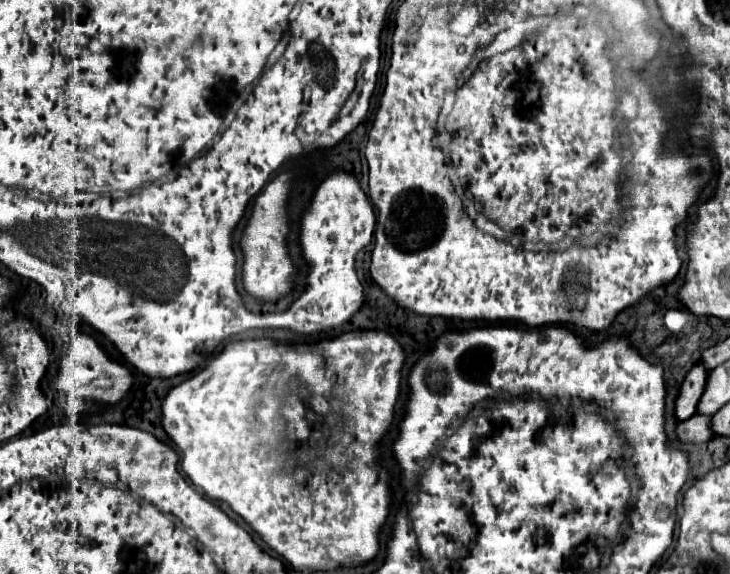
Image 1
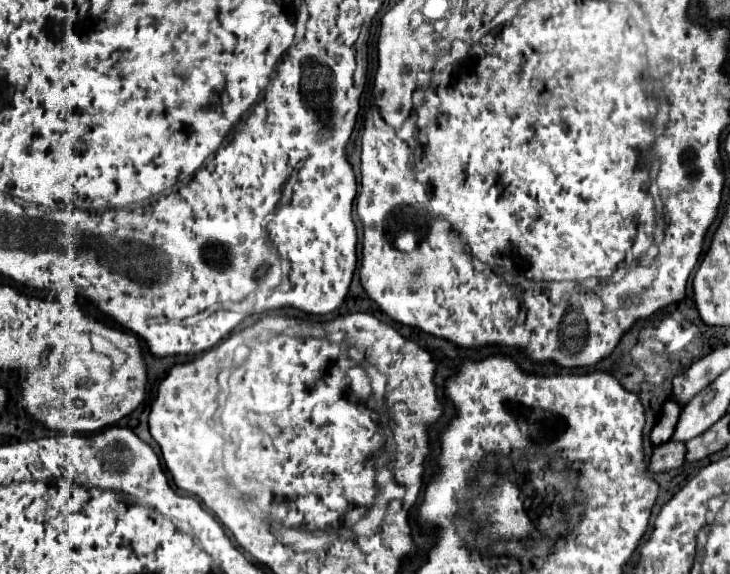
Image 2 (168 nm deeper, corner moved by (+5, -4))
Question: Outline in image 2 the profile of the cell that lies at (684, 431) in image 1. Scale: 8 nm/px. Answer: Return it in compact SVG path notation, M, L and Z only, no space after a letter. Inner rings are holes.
M664 443L654 449L650 463L648 463L648 473L668 473L672 469L678 469L684 465L684 455L686 455L686 445L684 443Z

